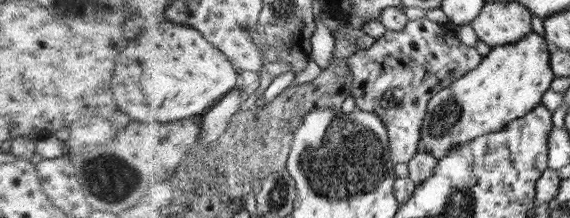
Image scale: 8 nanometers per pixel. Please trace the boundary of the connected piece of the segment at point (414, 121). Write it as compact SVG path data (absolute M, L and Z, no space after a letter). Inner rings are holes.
M427 17L408 20L401 31L387 31L387 34L377 40L368 49L361 49L355 56L349 58L349 65L355 77L353 98L357 107L367 112L374 112L385 119L390 128L392 157L397 162L408 163L417 153L421 140L423 120L426 106L434 95L447 88L459 78L466 76L482 62L475 47L467 46L455 36L452 25L436 23Z

